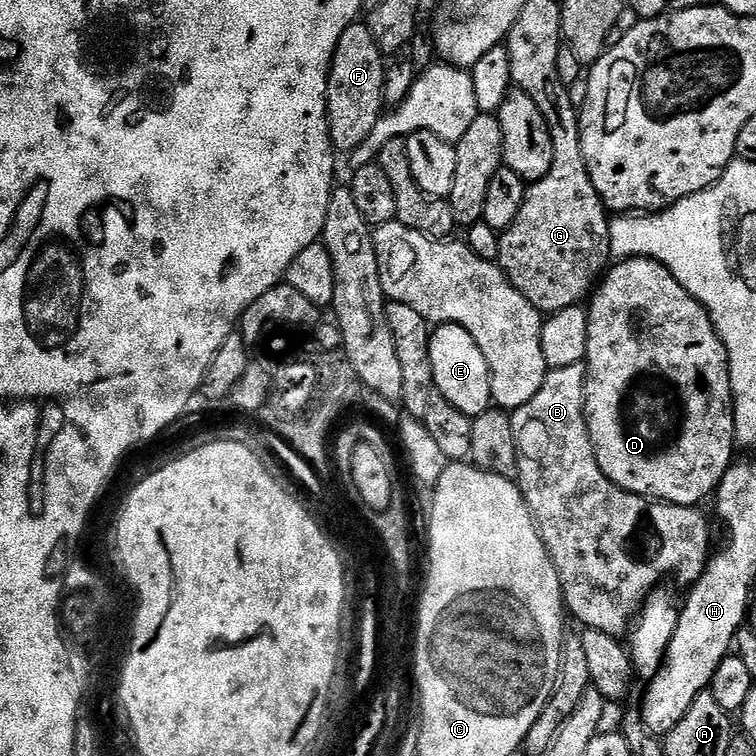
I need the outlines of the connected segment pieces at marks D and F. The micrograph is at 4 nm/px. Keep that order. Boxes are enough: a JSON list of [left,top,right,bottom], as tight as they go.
[[584,258,737,506],[328,22,386,153]]

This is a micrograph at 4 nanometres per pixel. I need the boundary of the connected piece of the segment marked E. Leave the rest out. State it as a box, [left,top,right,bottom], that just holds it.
[430,324,493,418]

